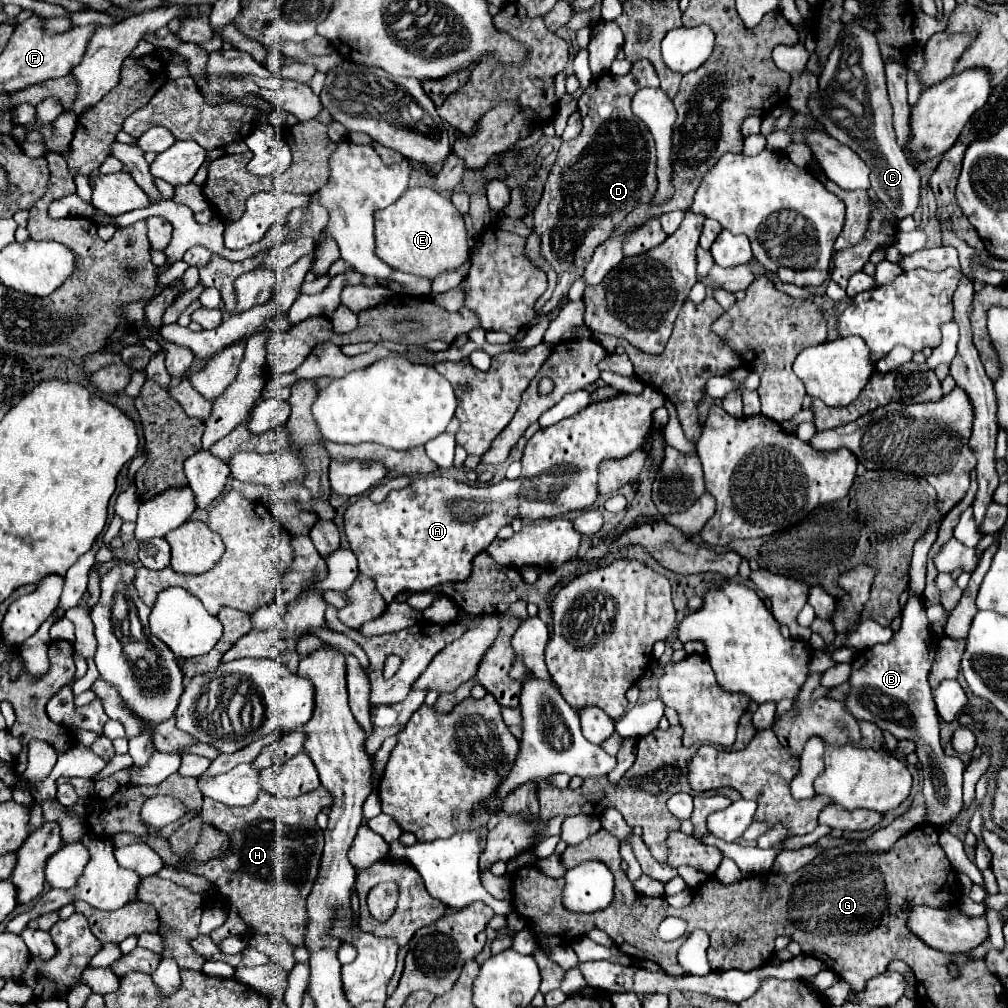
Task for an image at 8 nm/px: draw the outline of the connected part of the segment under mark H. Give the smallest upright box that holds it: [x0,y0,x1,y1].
[169,786,331,946]

